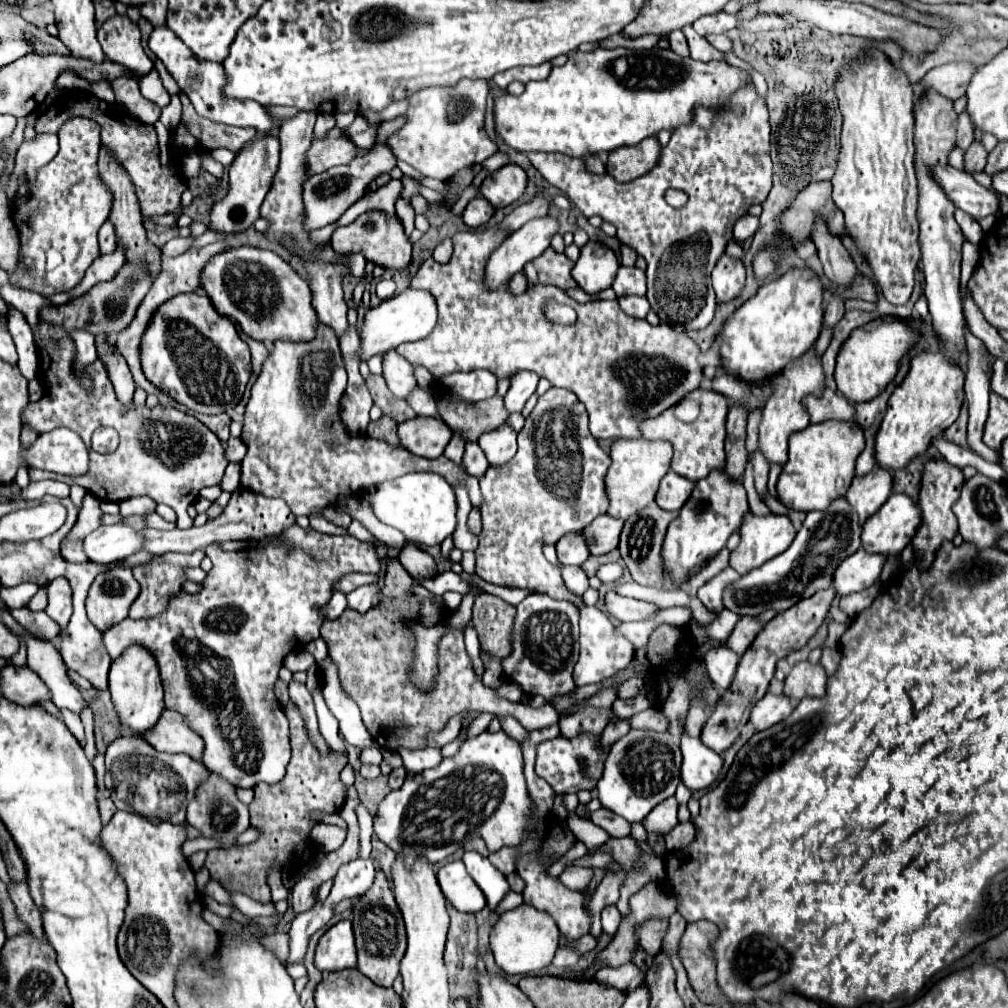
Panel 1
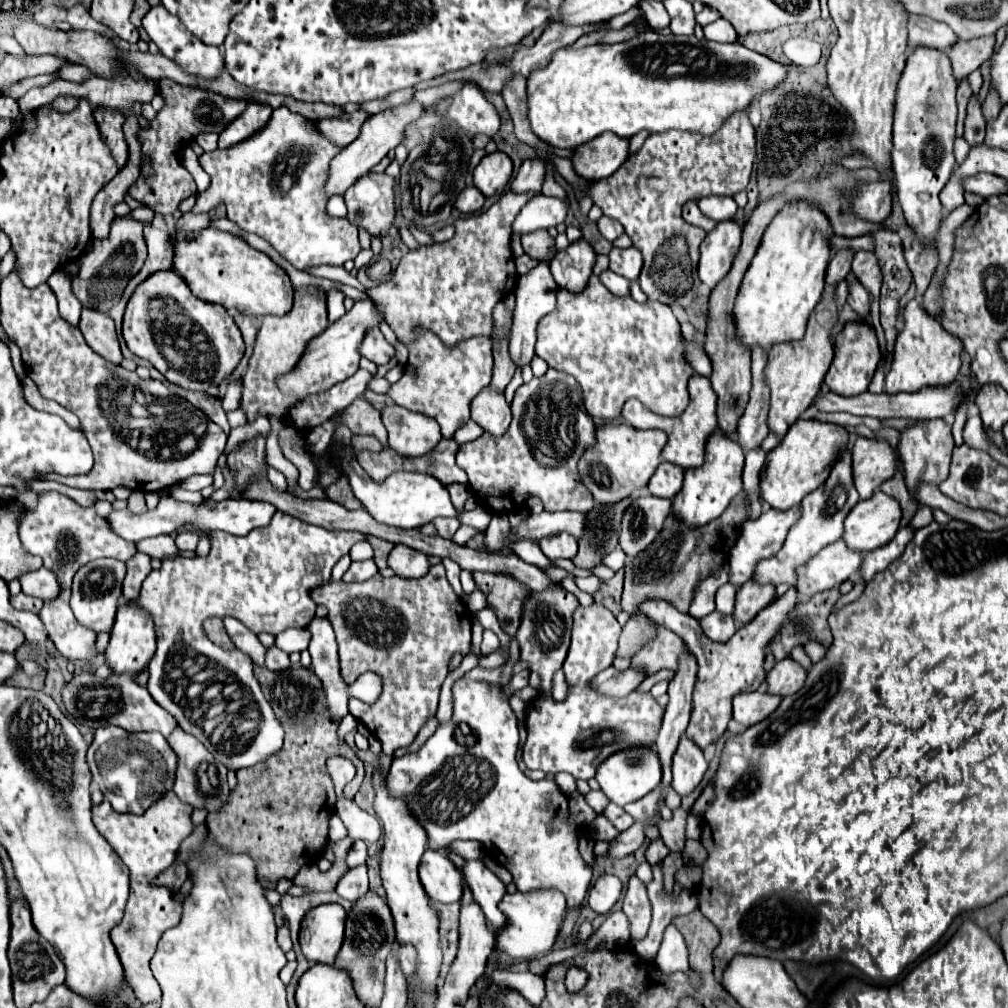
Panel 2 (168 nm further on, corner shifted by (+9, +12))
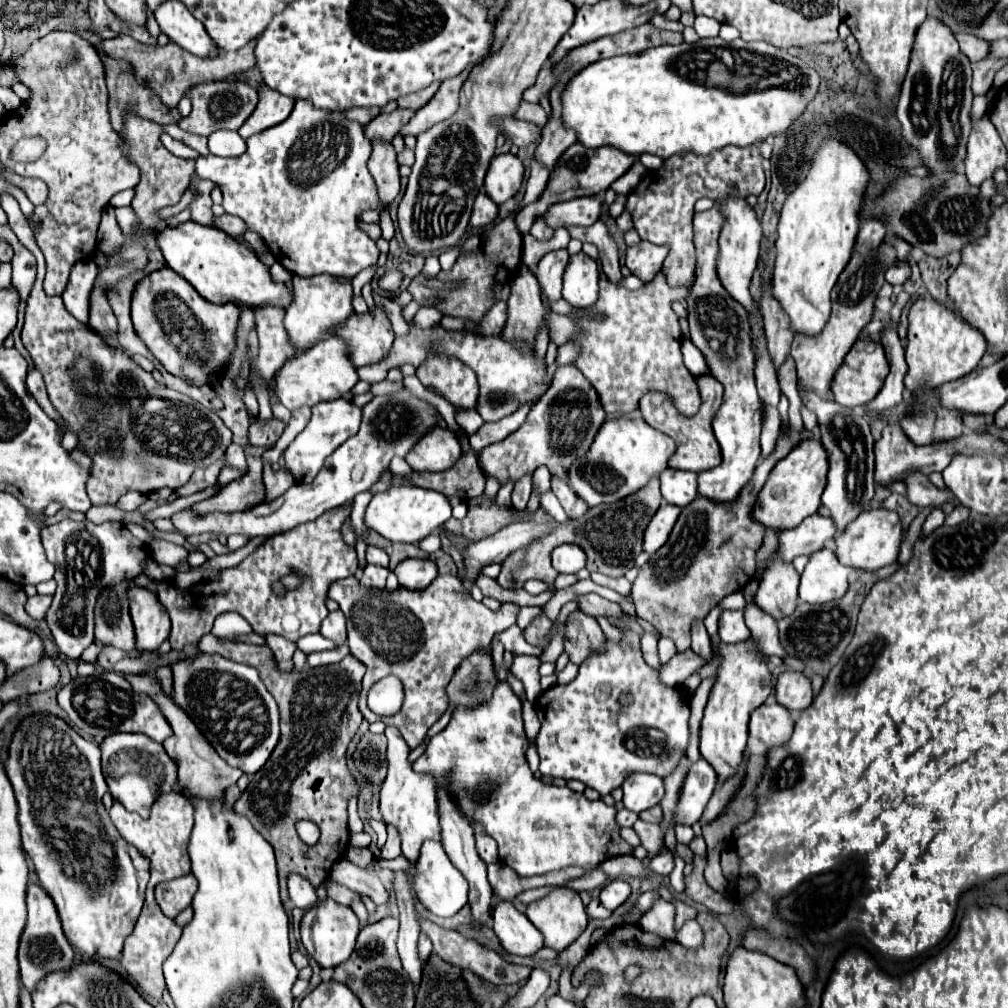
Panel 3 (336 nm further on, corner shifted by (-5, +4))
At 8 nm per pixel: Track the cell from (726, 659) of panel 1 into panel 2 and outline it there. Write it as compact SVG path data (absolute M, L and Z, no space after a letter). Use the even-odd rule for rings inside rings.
M712 611L710 615L702 617L702 619L700 619L700 625L702 625L704 635L706 635L710 641L714 641L714 643L724 643L724 641L728 641L728 639L734 635L734 631L736 631L734 621L730 619L730 615L722 615L722 613L718 613L718 611Z

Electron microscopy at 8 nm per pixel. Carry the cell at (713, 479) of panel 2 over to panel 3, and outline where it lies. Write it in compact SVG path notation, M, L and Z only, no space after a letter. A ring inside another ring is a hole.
M718 205L694 213L694 247L696 247L696 275L692 289L686 297L690 341L702 351L710 373L722 383L724 399L714 415L712 429L722 451L722 463L698 475L698 491L708 499L730 503L736 499L740 489L750 481L754 467L760 459L760 425L762 425L762 403L754 385L754 351L750 347L750 323L748 311L736 303L716 273L718 259L718 233L724 223Z

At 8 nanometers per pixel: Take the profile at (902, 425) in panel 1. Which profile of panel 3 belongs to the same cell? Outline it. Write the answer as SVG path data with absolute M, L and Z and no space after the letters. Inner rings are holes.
M922 297L912 303L908 313L908 345L906 345L908 375L904 379L906 389L914 391L920 383L926 381L938 387L946 381L960 379L978 365L984 351L986 351L986 339L976 327L968 325L944 303L932 297Z

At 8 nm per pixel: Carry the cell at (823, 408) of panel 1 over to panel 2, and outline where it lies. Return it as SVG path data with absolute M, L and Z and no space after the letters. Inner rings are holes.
M954 381L954 385L950 387L924 387L922 391L914 393L914 395L886 395L886 393L880 393L880 395L872 395L872 393L860 393L860 395L852 395L852 397L842 397L838 393L818 393L818 397L814 399L814 407L818 411L826 411L826 413L832 413L832 411L846 411L846 413L852 413L852 415L870 415L870 417L876 417L876 419L888 419L888 417L912 417L912 419L938 419L938 417L944 417L948 413L954 413L956 411L956 397L958 393L962 391L962 383L960 381Z

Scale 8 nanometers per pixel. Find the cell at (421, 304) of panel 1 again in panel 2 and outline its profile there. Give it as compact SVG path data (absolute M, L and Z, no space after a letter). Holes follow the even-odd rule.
M372 299L356 301L354 307L338 323L332 323L322 335L312 339L312 343L306 347L298 367L290 375L284 375L278 383L278 387L282 387L282 391L286 391L286 393L292 393L292 395L304 399L306 395L326 391L332 385L346 381L358 369L358 361L360 361L358 347L360 347L360 343L364 341L366 333L374 327L380 327L382 321L386 321L384 313L376 309Z

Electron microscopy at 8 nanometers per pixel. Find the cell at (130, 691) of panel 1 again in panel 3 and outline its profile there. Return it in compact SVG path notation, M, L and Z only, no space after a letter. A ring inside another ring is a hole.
M136 583L128 585L130 617L136 627L136 649L156 651L170 633L170 617L158 595Z

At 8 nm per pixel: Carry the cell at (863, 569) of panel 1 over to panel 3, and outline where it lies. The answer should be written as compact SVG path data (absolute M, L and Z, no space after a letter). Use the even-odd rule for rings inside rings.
M830 547L812 553L802 571L800 599L816 605L838 599L848 589L850 573L854 571L850 567L840 565Z

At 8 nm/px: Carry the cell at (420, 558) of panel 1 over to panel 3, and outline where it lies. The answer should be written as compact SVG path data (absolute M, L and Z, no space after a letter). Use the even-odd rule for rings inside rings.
M404 559L394 569L400 587L404 589L426 589L436 577L438 567L430 559Z

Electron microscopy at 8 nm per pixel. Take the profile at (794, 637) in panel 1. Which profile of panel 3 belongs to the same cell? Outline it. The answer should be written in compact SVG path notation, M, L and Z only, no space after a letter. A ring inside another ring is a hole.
M744 641L738 645L720 645L722 665L718 669L716 683L710 691L704 719L700 727L700 755L712 765L718 775L718 783L734 777L746 749L748 739L748 719L750 713L760 707L772 693L772 675L766 667L764 655L756 651L754 643Z

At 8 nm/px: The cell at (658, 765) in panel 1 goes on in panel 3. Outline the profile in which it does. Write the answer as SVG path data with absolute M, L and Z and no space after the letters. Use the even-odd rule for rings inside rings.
M632 773L624 783L624 807L640 813L658 805L664 797L664 781L652 773Z

